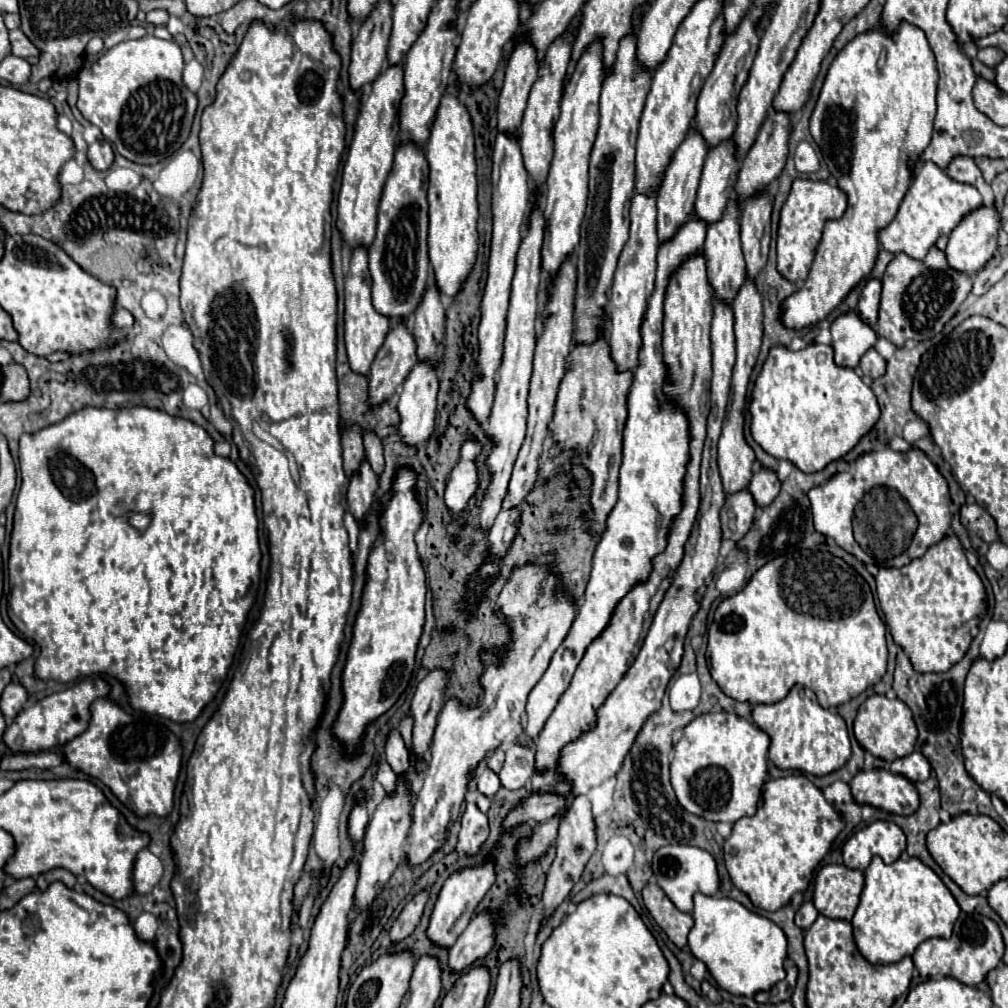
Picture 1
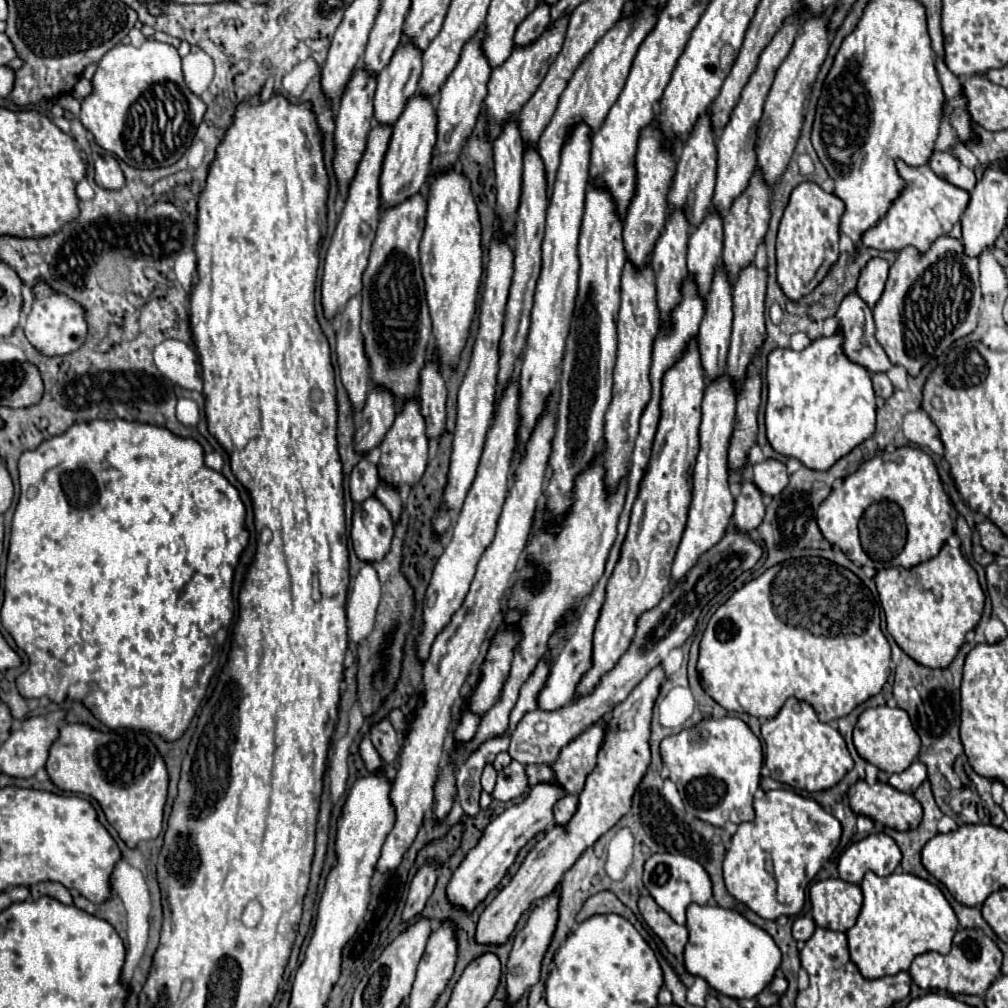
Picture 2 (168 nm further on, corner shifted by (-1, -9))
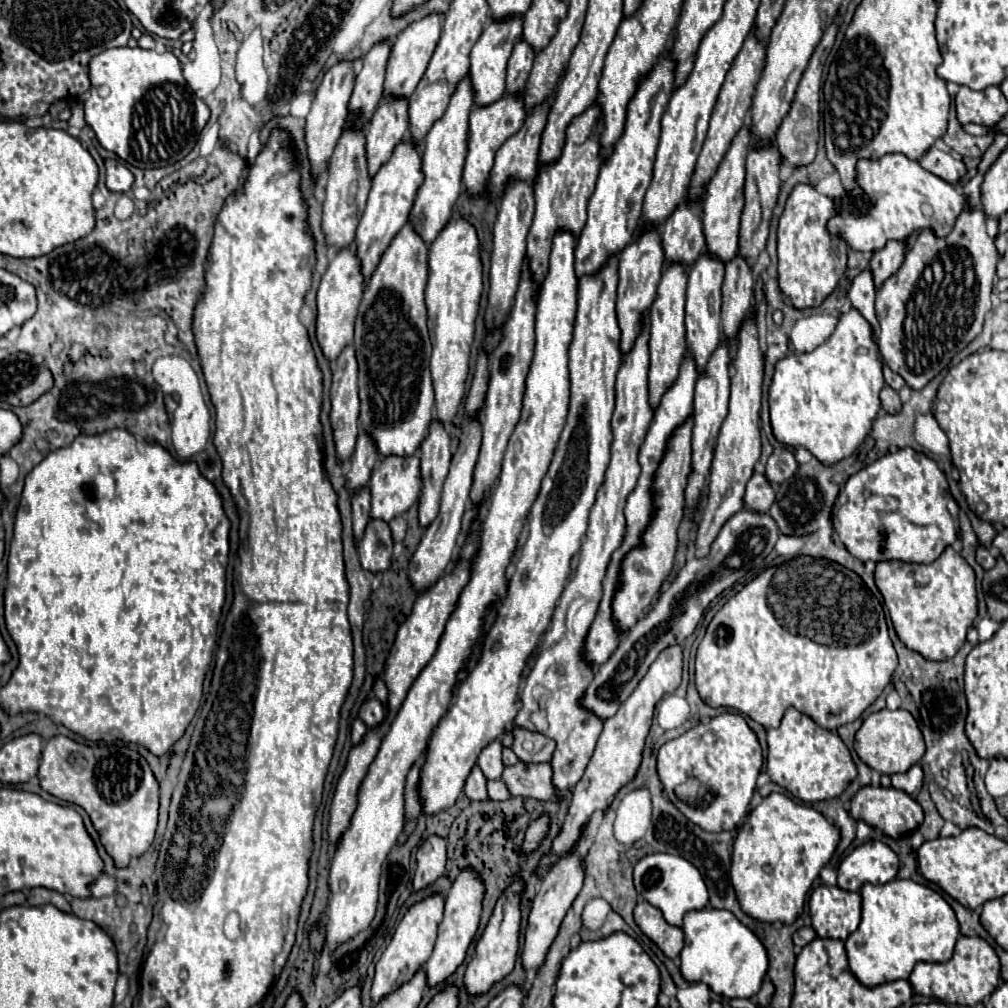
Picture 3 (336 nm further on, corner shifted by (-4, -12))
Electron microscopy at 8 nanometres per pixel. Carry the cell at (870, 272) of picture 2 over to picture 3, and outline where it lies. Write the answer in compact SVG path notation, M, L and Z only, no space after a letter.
M889 241L883 249L873 253L869 269L873 273L873 281L877 289L883 285L885 279L889 279L899 269L903 257L905 257L905 243L897 243L897 241Z

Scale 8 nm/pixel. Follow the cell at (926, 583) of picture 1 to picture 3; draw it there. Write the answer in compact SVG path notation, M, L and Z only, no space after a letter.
M947 547L929 565L877 563L875 585L885 599L895 633L905 647L929 661L951 659L961 649L967 629L977 617L977 587L975 571L953 547Z

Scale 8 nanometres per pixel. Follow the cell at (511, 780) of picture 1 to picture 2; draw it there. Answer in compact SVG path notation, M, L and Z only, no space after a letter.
M512 762L508 768L498 772L498 780L496 780L492 798L508 802L508 800L522 796L524 792L526 792L526 774L524 774L522 764Z

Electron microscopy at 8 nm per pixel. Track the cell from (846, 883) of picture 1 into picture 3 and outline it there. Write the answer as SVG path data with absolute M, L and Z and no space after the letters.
M819 885L817 889L813 889L813 893L809 897L809 911L811 911L813 929L817 931L819 937L823 937L823 939L833 937L833 939L845 941L857 929L857 925L861 921L861 895L843 891L837 885L835 887Z

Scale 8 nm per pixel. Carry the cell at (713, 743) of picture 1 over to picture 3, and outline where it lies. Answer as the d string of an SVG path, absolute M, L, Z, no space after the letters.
M721 713L713 717L707 725L699 723L681 737L667 741L657 753L657 773L665 787L665 793L689 821L705 831L731 831L745 819L761 765L763 751L757 735L739 713Z

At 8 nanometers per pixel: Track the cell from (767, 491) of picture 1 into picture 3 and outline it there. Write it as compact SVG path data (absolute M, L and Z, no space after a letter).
M789 449L779 451L777 455L771 455L765 465L765 477L771 485L781 485L785 479L793 477L797 471L797 461Z

